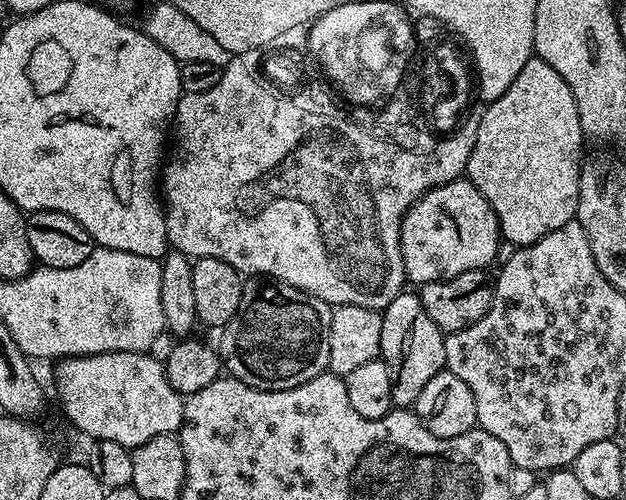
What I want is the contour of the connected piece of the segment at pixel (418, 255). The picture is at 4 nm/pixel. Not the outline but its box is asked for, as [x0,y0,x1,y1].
[401,177,499,284]

